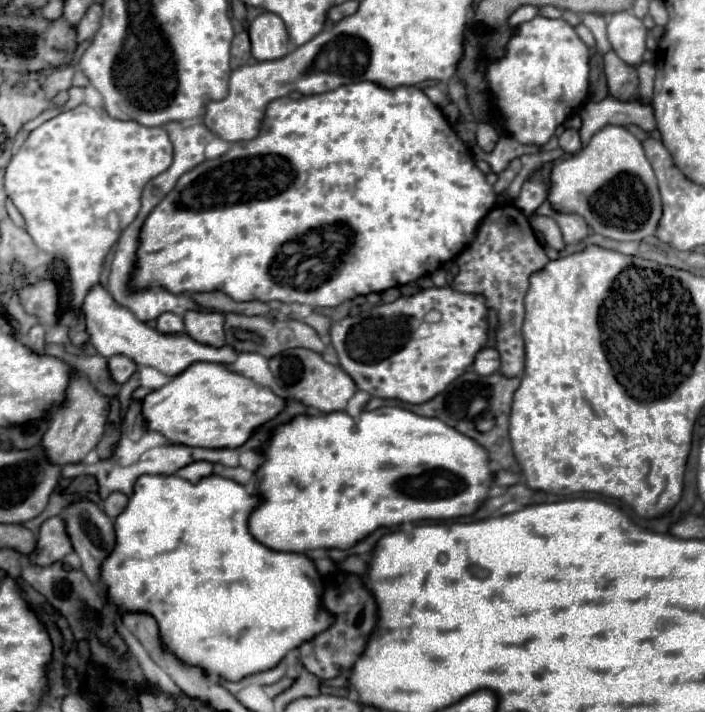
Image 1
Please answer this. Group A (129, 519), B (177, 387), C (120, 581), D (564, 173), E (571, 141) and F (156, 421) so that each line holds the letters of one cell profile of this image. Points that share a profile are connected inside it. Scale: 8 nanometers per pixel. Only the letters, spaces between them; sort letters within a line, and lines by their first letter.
A C
B F
D
E

